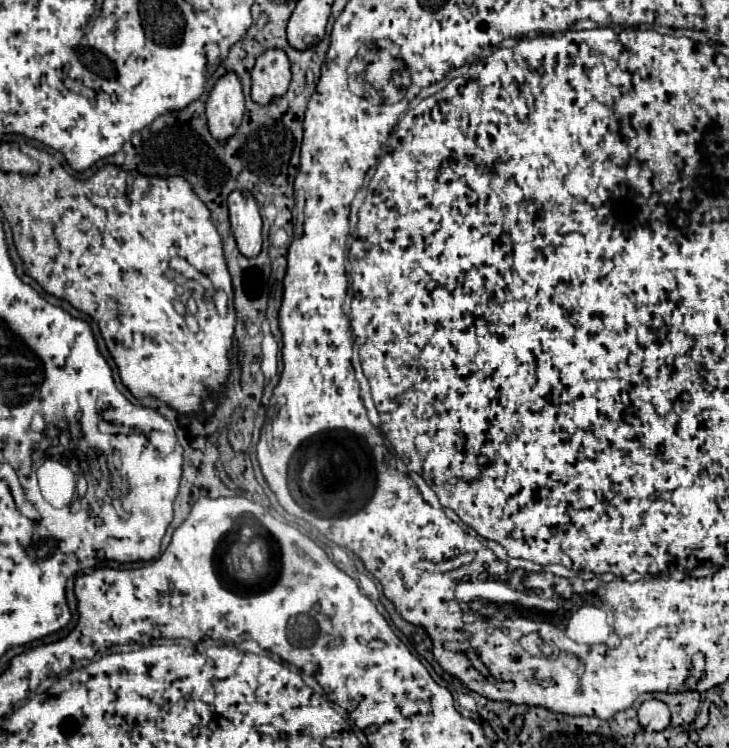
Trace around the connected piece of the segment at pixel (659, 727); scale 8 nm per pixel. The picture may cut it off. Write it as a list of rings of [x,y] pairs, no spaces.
[[[647,699],[639,707],[639,723],[649,731],[663,731],[669,719],[669,707],[659,699]]]

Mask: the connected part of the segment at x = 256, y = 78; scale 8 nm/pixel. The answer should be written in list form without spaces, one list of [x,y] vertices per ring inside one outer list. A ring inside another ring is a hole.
[[[267,49],[263,55],[259,55],[251,71],[251,77],[253,77],[251,97],[255,103],[265,105],[285,95],[291,81],[291,69],[285,51]]]

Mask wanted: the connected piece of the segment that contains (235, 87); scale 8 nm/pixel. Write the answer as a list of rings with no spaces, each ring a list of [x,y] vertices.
[[[229,71],[215,83],[207,97],[207,123],[215,139],[225,141],[237,131],[245,113],[243,89],[237,73]]]

